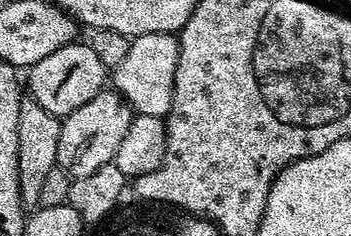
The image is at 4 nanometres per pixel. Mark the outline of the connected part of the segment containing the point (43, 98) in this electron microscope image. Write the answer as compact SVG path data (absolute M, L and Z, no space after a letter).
M73 42L62 46L62 50L54 50L54 54L46 54L42 62L32 65L26 72L26 88L32 91L29 92L31 99L36 100L42 110L61 118L69 116L106 88L106 70L102 62L98 62L98 54L94 54L91 43L80 43Z

